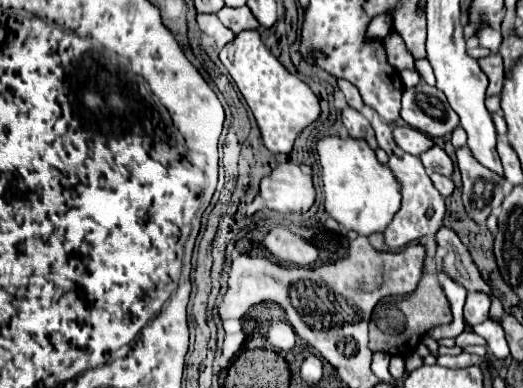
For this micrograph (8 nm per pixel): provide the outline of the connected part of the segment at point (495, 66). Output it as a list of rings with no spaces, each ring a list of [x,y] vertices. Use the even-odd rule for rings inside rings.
[[[487,56],[479,60],[479,66],[483,72],[489,76],[489,88],[487,94],[501,94],[503,84],[505,84],[505,66],[501,56]]]

